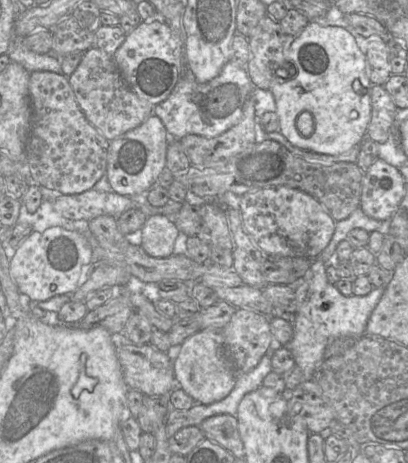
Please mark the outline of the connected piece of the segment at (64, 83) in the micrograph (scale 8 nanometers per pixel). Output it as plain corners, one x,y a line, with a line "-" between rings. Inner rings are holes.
34,71
29,76
29,93
32,105
32,123
29,136
27,138
25,147
25,160
29,166
31,177
34,183
38,186
45,187
47,189
56,190
62,195
74,195
80,194
87,190
93,189
94,185
100,180
100,178
106,173
107,157
109,142
92,124
88,122
84,113
80,109
72,87
69,83
68,77
62,73
55,73
50,71

